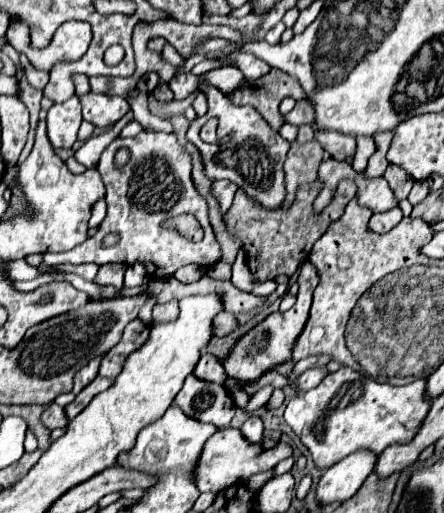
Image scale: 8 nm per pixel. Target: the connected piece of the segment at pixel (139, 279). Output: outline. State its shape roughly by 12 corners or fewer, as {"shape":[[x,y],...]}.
{"shape":[[140,262],[128,268],[124,284],[138,288],[146,282]]}

